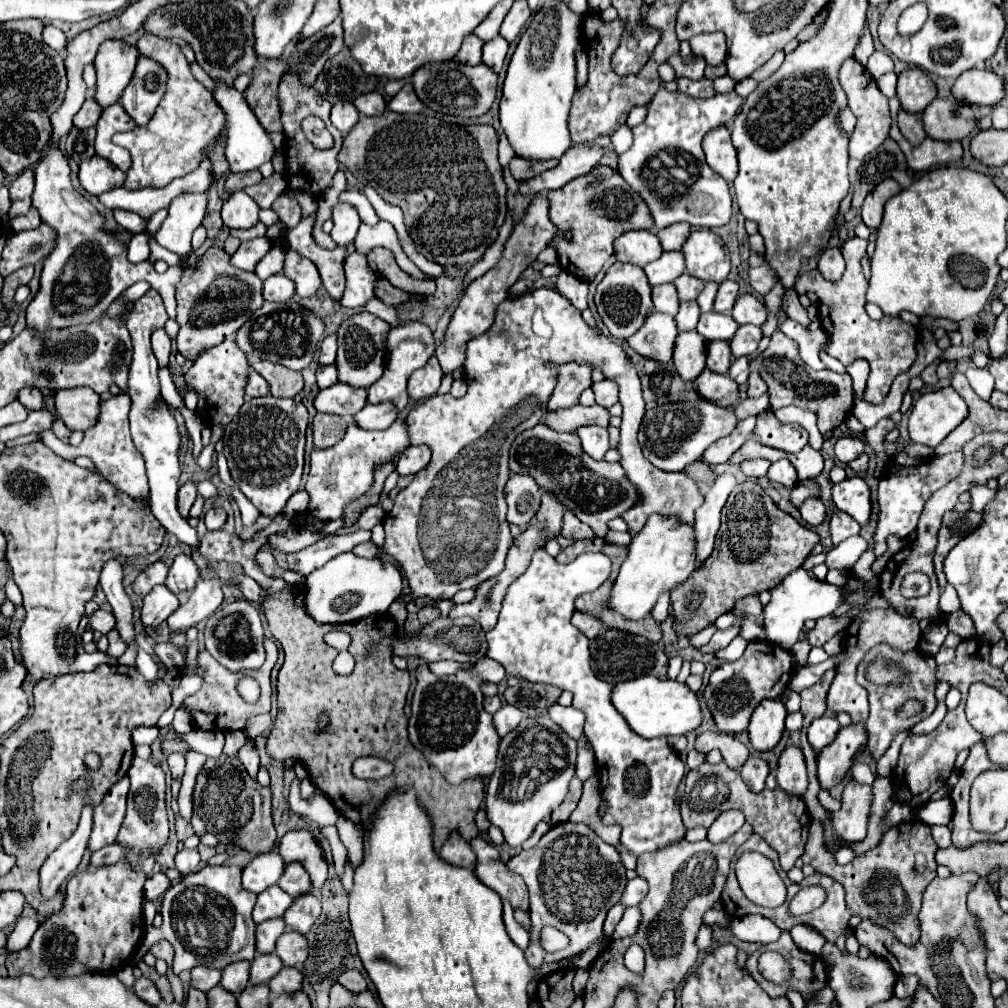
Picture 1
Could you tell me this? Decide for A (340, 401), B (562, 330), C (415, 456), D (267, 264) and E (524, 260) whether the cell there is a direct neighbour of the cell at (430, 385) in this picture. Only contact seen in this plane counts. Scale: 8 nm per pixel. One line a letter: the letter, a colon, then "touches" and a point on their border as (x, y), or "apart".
A: apart
B: touches (429, 397)
C: apart
D: apart
E: touches (439, 364)

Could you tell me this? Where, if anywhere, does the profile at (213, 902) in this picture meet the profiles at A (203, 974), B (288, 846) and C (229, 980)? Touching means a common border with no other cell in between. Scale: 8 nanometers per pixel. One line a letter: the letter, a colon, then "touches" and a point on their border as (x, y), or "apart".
A: touches (207, 966)
B: apart
C: touches (237, 961)

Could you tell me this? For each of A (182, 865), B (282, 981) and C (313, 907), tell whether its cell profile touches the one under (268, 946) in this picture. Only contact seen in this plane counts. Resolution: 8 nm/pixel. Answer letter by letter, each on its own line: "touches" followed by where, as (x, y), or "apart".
A: apart
B: apart
C: touches (284, 923)

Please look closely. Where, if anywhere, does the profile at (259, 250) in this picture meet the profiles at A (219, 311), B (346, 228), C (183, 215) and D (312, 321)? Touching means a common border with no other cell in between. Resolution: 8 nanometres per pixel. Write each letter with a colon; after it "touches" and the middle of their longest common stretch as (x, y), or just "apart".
A: touches (238, 267)
B: apart
C: apart
D: apart

